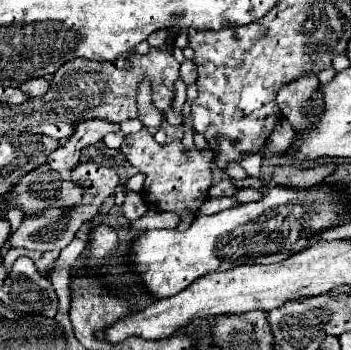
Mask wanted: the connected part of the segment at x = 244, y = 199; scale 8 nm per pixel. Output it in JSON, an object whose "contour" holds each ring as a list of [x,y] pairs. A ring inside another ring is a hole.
{"contour":[[[239,189],[239,193],[235,197],[241,203],[251,203],[251,201],[259,201],[259,197],[263,197],[263,191],[259,191],[259,189]]]}

